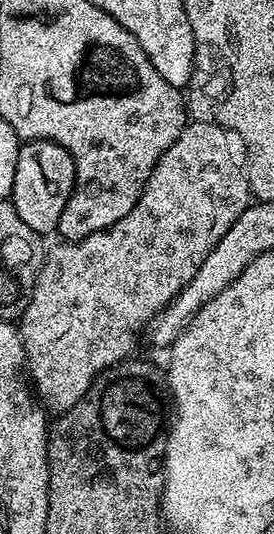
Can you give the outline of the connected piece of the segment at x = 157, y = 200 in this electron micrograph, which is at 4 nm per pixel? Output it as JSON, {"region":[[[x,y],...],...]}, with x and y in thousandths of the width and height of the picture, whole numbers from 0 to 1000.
{"region":[[[701,223],[675,232],[650,260],[635,260],[624,275],[577,298],[547,335],[511,356],[511,371],[489,395],[474,395],[474,403],[431,410],[431,418],[416,418],[398,429],[376,429],[343,440],[314,440],[314,448],[215,455],[219,459],[197,461],[193,466],[186,461],[172,468],[161,498],[146,502],[146,513],[131,517],[131,534],[117,539],[102,571],[66,596],[66,614],[88,644],[99,697],[124,715],[128,734],[153,745],[157,764],[179,775],[215,777],[255,762],[270,762],[270,755],[285,755],[285,747],[299,747],[299,740],[314,740],[314,732],[380,693],[412,691],[442,676],[471,674],[485,667],[482,652],[496,646],[496,629],[507,624],[515,629],[536,618],[544,605],[657,551],[664,537],[679,537],[679,530],[693,530],[693,522],[708,522],[708,515],[723,507],[723,500],[737,500],[752,478],[766,478],[766,470],[788,461],[796,448],[810,448],[810,440],[825,440],[825,433],[839,433],[854,410],[869,410],[869,403],[883,403],[891,376],[883,343],[872,333],[872,309],[865,307],[883,290],[872,262],[770,242],[777,230],[781,227]]]}

